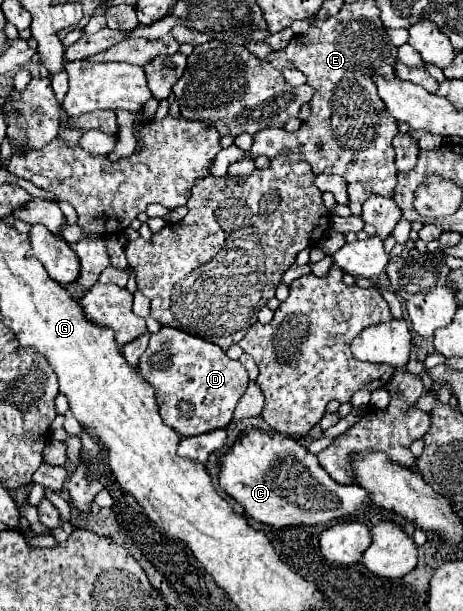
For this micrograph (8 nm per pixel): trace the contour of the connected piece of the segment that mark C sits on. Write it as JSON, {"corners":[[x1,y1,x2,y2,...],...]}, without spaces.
{"corners":[[248,431,230,451,220,457,220,487,232,495,246,513,272,527,318,525,336,519,354,519,366,511,372,501,360,485,336,483,298,441,282,433]]}

